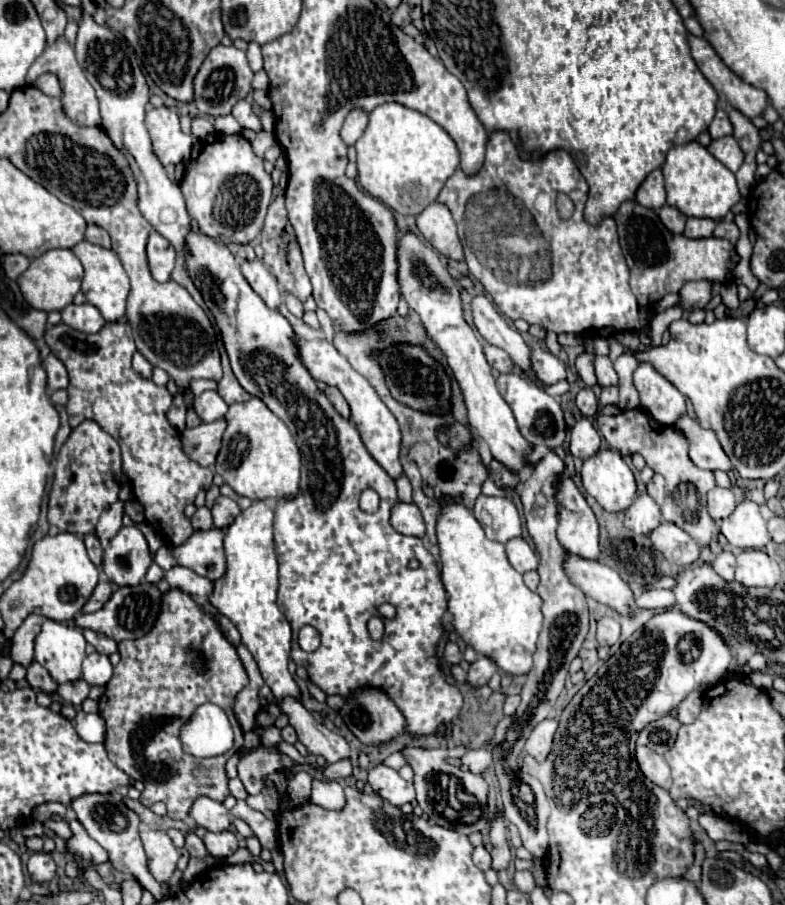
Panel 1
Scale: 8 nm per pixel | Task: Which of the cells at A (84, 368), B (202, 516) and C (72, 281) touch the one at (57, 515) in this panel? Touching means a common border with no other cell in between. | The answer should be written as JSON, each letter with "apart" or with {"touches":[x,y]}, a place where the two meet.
{"A":{"touches":[107,433]},"B":"apart","C":"apart"}

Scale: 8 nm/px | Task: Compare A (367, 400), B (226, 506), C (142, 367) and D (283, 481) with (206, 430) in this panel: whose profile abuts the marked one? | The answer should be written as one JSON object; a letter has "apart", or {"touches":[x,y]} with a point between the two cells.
{"A":"apart","B":"apart","C":"apart","D":{"touches":[221,441]}}

